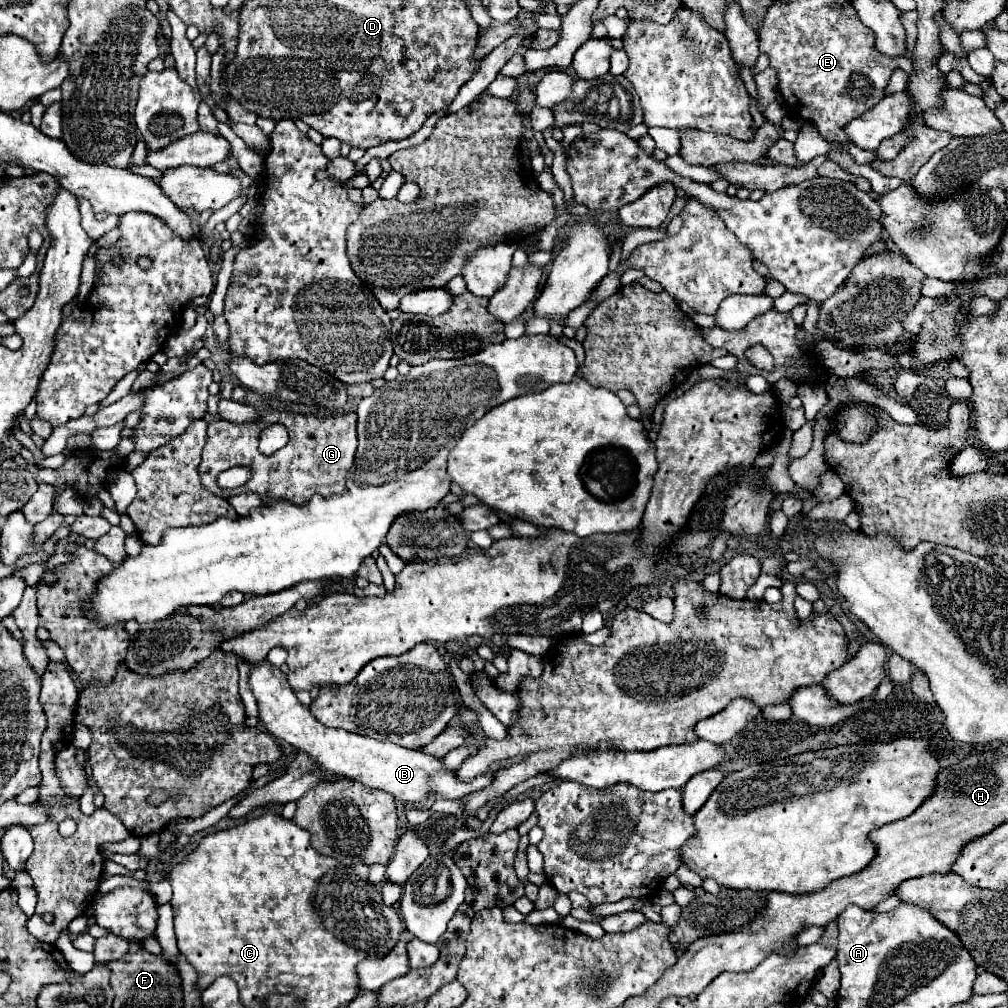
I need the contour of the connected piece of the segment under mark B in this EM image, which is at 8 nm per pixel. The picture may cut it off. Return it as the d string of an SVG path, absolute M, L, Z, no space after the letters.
M262 661L260 665L254 665L250 671L250 687L258 699L258 709L260 709L260 719L270 735L276 739L286 741L298 751L304 751L310 759L314 759L324 771L330 771L338 777L360 781L362 785L370 789L382 789L390 793L394 799L410 805L418 805L420 801L426 799L428 793L438 793L444 795L444 799L460 799L466 797L474 791L480 791L488 787L494 781L494 773L506 765L514 765L522 761L522 757L512 757L500 763L490 765L486 773L482 773L478 779L472 781L460 781L456 771L448 771L444 767L444 761L438 757L430 757L428 753L414 751L414 749L404 749L398 747L390 741L378 741L370 737L362 737L356 733L348 733L344 729L328 729L322 723L314 719L308 707L304 707L294 691L288 685L286 675L270 665L268 661Z

